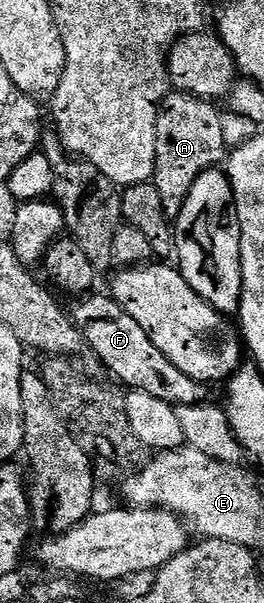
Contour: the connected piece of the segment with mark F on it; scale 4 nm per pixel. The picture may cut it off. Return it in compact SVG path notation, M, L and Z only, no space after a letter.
M89 294L78 299L81 301L71 308L71 315L83 334L88 351L93 351L122 380L120 383L126 389L152 394L174 406L204 404L210 399L210 385L183 374L183 370L179 370L179 366L175 366L175 362L171 362L155 342L151 342L147 330L143 330L143 326L139 326L139 322L135 322L135 318L131 318L131 314L127 314L112 295L97 295Z

